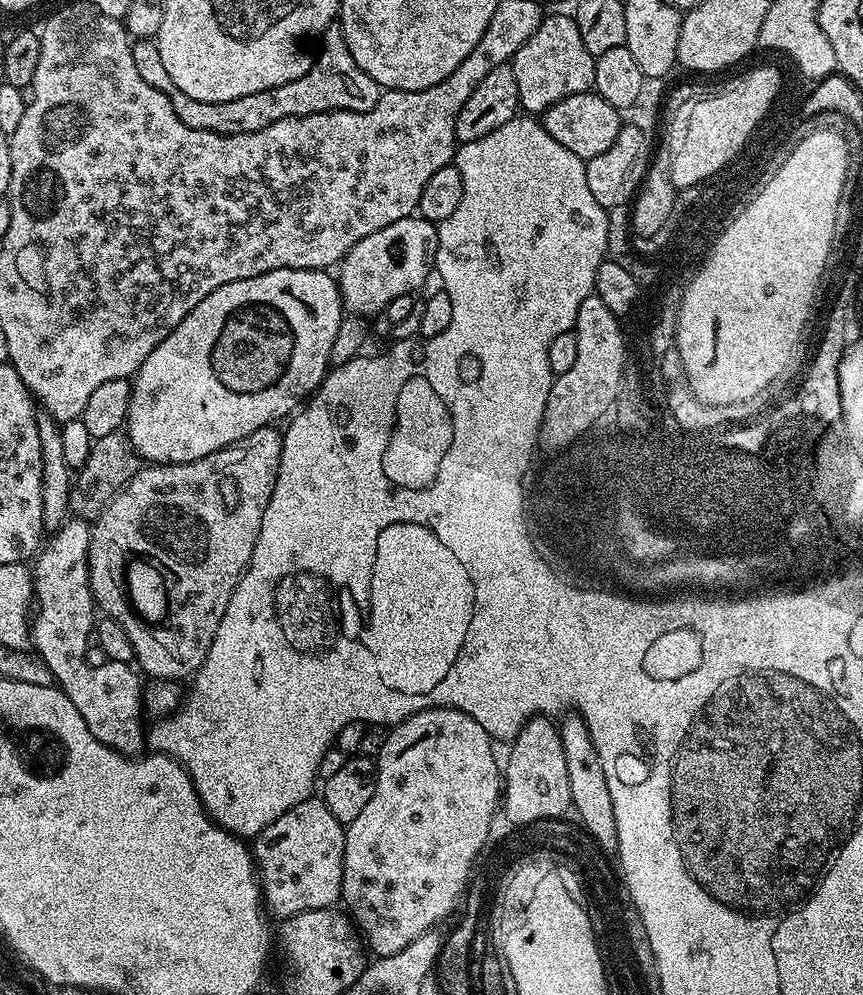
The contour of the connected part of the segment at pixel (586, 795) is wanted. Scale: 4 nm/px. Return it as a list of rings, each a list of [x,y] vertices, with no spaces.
[[[579,714],[565,715],[558,727],[562,738],[562,750],[566,754],[566,775],[570,777],[570,798],[572,808],[580,819],[580,824],[593,836],[591,838],[605,853],[616,852],[616,819],[614,818],[613,799],[608,798],[610,786],[606,786],[606,770],[602,770],[602,758],[590,738],[590,730],[584,717]]]

